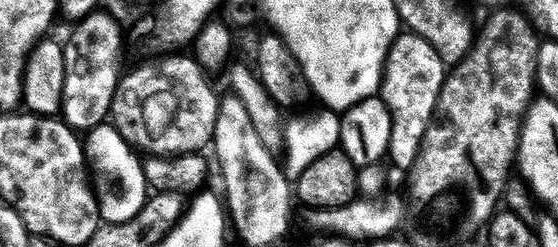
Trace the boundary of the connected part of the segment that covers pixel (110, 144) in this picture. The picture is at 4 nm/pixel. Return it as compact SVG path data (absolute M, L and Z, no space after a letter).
M105 122L86 136L86 160L94 173L94 191L104 224L125 224L142 211L150 199L150 185L137 149L120 133L119 127Z

